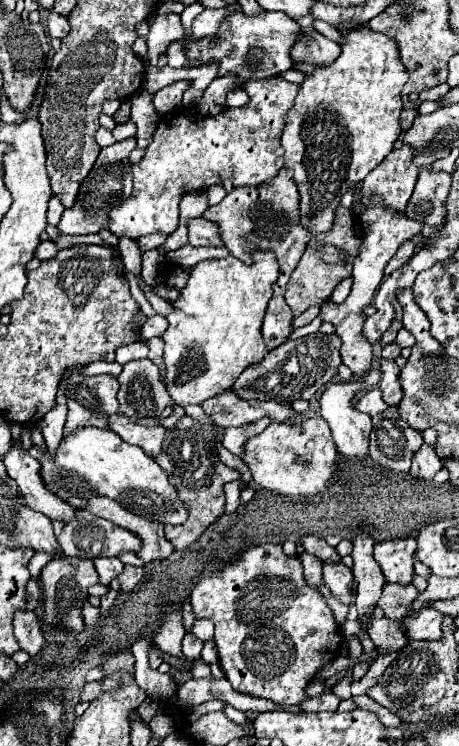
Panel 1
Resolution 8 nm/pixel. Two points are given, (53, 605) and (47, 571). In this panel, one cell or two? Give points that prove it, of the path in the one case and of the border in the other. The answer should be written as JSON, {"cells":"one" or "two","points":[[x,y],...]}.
{"cells":"one","points":[[49,589]]}

